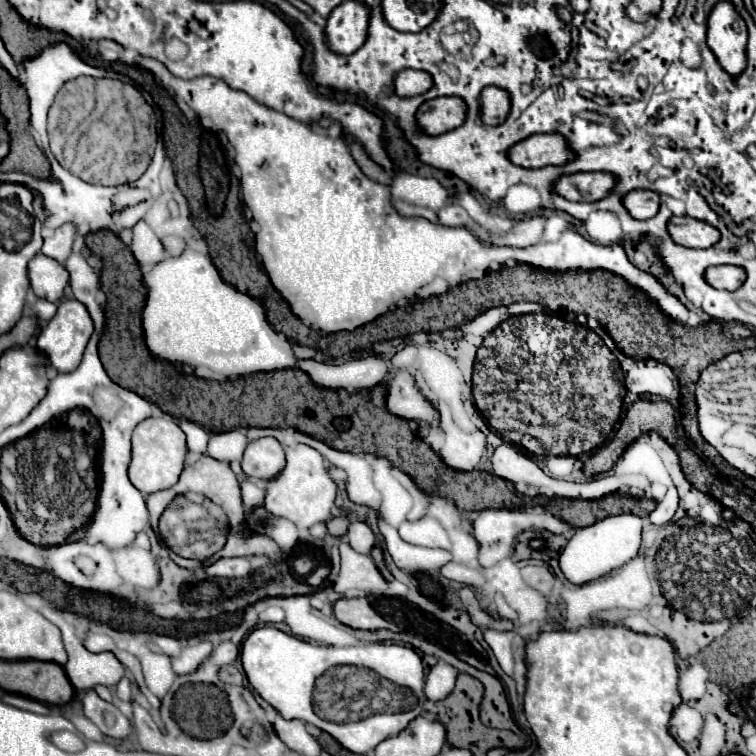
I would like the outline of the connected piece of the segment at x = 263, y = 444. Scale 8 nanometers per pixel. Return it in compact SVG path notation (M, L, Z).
M260 437L256 441L250 441L244 459L242 459L242 471L248 477L272 477L276 471L284 467L284 449L274 437Z

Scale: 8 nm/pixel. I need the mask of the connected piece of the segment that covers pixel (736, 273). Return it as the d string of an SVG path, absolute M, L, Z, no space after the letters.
M720 265L720 267L710 267L706 271L706 279L716 289L736 291L746 281L746 271L744 267L738 265Z

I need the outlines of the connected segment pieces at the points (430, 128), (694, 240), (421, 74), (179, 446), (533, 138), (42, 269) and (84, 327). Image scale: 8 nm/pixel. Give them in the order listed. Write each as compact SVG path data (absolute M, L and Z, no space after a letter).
M438 97L424 103L416 115L420 127L428 135L440 135L460 127L466 119L466 103L460 97Z
M672 217L668 221L668 231L672 239L684 247L708 249L720 241L720 231L716 227L692 217Z
M404 69L404 71L400 71L400 75L396 75L394 85L396 85L398 95L416 97L416 95L426 93L434 85L434 81L432 81L432 75L428 71Z
M148 417L134 429L132 435L132 463L128 469L128 477L142 493L160 491L164 487L172 487L178 483L178 477L184 467L184 455L186 455L186 435L180 429L180 425L174 421L174 417Z
M544 133L544 135L530 135L528 139L516 143L508 153L512 163L520 167L562 167L576 159L574 149L568 145L564 135L560 133Z
M42 253L34 255L28 263L28 277L32 291L48 301L60 301L64 295L64 289L70 283L70 273L68 269L58 263L52 257L46 257Z
M66 299L58 305L56 315L44 325L36 347L48 355L52 367L56 367L60 373L68 373L80 365L80 359L84 355L84 349L86 349L92 333L94 333L94 321L92 321L88 309L76 299Z

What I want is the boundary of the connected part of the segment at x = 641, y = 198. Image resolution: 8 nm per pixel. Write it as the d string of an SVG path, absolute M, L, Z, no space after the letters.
M630 191L626 195L626 209L636 219L656 217L660 211L660 195L656 191Z

